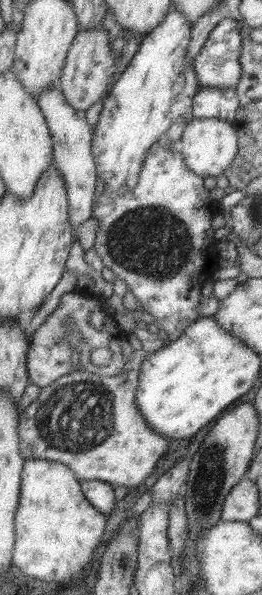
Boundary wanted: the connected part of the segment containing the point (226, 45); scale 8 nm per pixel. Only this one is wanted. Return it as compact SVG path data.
M224 16L193 60L201 86L223 88L238 85L242 73L242 40L240 24Z

